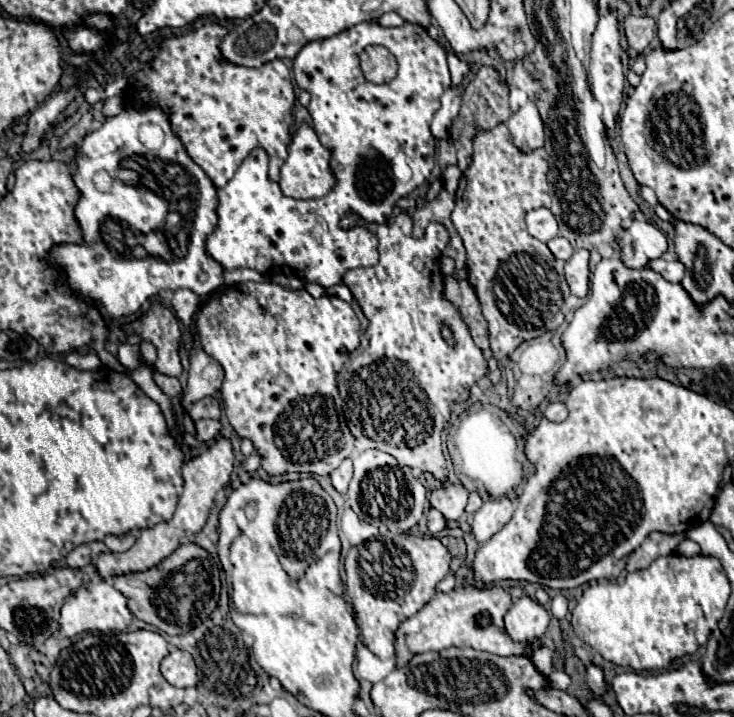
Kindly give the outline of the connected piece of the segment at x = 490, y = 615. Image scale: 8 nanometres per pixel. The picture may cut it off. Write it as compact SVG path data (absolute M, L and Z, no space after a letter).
M460 586L450 592L436 592L436 596L412 618L404 620L398 626L394 636L396 648L396 668L406 666L410 656L422 652L440 652L444 648L474 648L486 650L498 656L520 656L524 652L532 652L526 644L516 644L504 630L504 614L510 608L510 594L504 588L476 588L476 586Z

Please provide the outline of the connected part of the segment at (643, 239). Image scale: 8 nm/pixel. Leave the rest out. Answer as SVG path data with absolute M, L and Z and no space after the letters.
M632 220L632 226L624 230L620 242L620 258L628 268L644 268L668 248L666 236L656 226L638 220Z

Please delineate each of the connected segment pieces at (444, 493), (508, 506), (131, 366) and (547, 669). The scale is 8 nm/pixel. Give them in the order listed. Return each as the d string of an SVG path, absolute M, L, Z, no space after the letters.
M444 484L430 494L430 504L438 508L446 520L458 520L464 514L466 502L468 490L462 484Z
M500 498L500 500L486 500L482 504L482 508L474 514L472 520L472 532L476 536L476 540L482 544L488 538L492 538L498 530L502 530L506 526L506 522L512 518L514 514L514 502L508 498Z
M120 344L118 346L118 360L126 370L136 370L140 366L140 352L138 346L128 346Z
M548 646L536 648L536 650L532 652L530 660L532 660L532 664L534 664L544 676L548 676L548 674L554 670L554 666L552 666L552 650L550 650Z

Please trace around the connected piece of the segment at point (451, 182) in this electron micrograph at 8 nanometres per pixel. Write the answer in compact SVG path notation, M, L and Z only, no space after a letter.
M446 166L446 168L442 168L442 186L444 186L450 194L454 194L460 176L462 176L462 172L460 172L458 166Z

